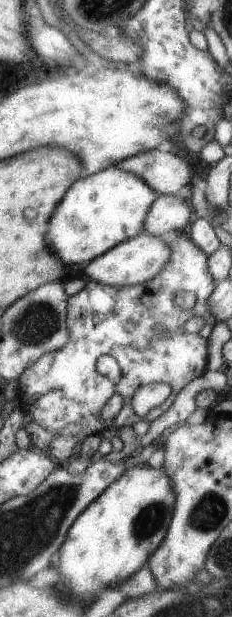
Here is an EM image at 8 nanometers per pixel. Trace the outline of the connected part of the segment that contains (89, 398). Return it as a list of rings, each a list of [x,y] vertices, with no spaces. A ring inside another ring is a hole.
[[[178,233],[177,239],[167,243],[167,246],[169,247],[167,262],[151,280],[131,286],[109,286],[88,280],[81,290],[67,297],[65,326],[68,333],[64,347],[52,350],[48,353],[47,358],[33,361],[16,379],[18,408],[24,414],[30,413],[32,422],[37,423],[42,429],[53,435],[57,435],[58,431],[68,423],[74,423],[80,427],[80,431],[74,436],[53,436],[51,438],[46,454],[58,465],[70,457],[74,445],[81,443],[88,435],[100,434],[103,429],[110,427],[131,426],[139,419],[150,423],[172,405],[176,394],[187,383],[190,383],[190,380],[200,377],[206,370],[208,338],[212,326],[216,322],[207,304],[208,296],[215,286],[207,270],[207,255],[193,244],[185,233]],[[178,291],[190,291],[195,295],[195,305],[190,311],[179,309],[174,305],[172,298]],[[197,315],[204,319],[204,327],[196,333],[183,333],[180,329],[182,324],[188,318]],[[153,325],[161,325],[164,328],[163,332],[152,331]],[[104,354],[110,355],[116,360],[120,369],[118,381],[110,381],[95,371],[96,359]],[[157,381],[168,383],[171,387],[170,395],[160,405],[150,409],[139,418],[132,409],[131,395],[139,385]],[[114,393],[122,398],[120,410],[112,419],[100,420],[98,414]]]

